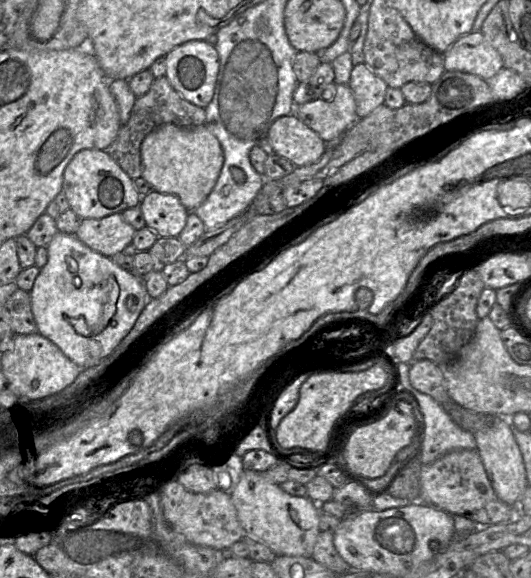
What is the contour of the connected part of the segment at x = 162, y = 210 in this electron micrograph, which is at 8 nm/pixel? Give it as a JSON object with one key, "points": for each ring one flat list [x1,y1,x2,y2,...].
{"points":[[151,190,139,203,146,226,158,237,179,237,190,211,179,198]]}

